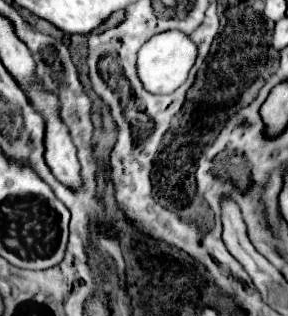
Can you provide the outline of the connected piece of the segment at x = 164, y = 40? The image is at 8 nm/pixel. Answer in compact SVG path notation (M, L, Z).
M165 31L159 35L153 35L141 49L137 57L137 77L143 83L143 87L157 95L157 93L173 93L177 87L181 87L187 79L189 69L193 67L197 57L195 43L181 31Z

